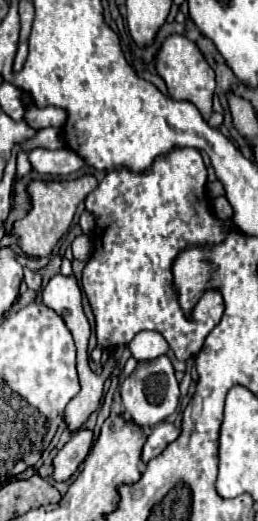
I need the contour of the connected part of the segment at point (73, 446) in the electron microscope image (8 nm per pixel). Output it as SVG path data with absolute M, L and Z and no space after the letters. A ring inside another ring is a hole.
M79 430L75 432L75 436L57 452L55 460L53 460L53 466L55 466L55 472L53 472L53 478L57 482L63 482L67 480L79 466L81 462L87 458L89 450L91 450L91 438L93 438L93 432L91 430Z

